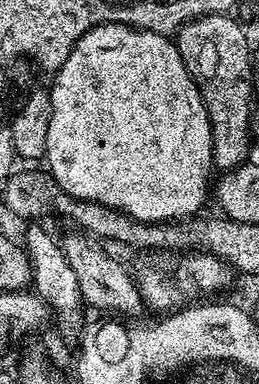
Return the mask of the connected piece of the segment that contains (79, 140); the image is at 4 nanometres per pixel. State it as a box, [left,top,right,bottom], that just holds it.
[44,24,214,224]

